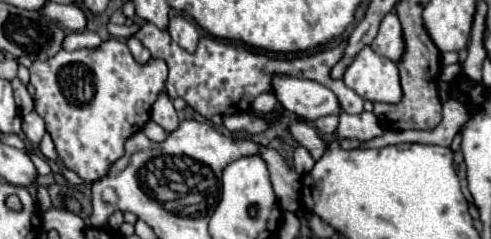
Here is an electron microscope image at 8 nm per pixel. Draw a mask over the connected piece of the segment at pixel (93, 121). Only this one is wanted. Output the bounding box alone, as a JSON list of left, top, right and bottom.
[31,39,167,183]

